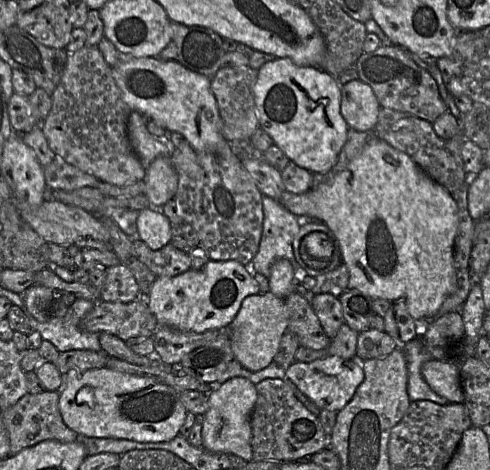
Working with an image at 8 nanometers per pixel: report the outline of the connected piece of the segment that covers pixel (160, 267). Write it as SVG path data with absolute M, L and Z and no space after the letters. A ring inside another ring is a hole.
M137 236L132 237L133 247L139 260L144 263L156 277L172 277L191 269L188 253L168 243L159 250L150 249Z

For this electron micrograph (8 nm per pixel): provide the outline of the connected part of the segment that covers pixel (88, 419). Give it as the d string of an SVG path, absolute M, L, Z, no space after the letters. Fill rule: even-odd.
M107 367L68 371L62 375L58 392L63 421L80 436L168 442L179 434L187 414L173 388L150 377L134 376Z

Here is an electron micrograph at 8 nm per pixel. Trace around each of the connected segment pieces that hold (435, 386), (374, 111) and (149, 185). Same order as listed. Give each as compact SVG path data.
M429 360L422 364L421 374L430 388L450 403L464 403L459 363L455 360Z
M359 78L341 84L341 115L349 128L365 132L374 131L381 105L373 89Z
M170 156L156 158L146 170L145 193L150 207L161 208L176 195L178 175Z

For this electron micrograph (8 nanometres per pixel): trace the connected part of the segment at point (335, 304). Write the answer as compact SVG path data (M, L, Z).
M320 293L313 297L310 305L326 335L332 340L346 323L341 302L331 293Z

